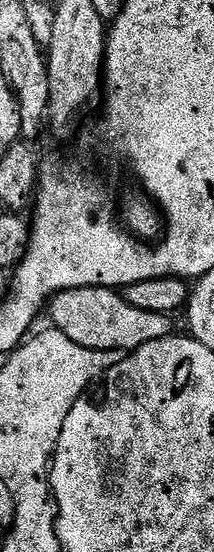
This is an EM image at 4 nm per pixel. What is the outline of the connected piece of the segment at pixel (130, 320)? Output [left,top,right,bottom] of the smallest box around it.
[46,287,173,353]

